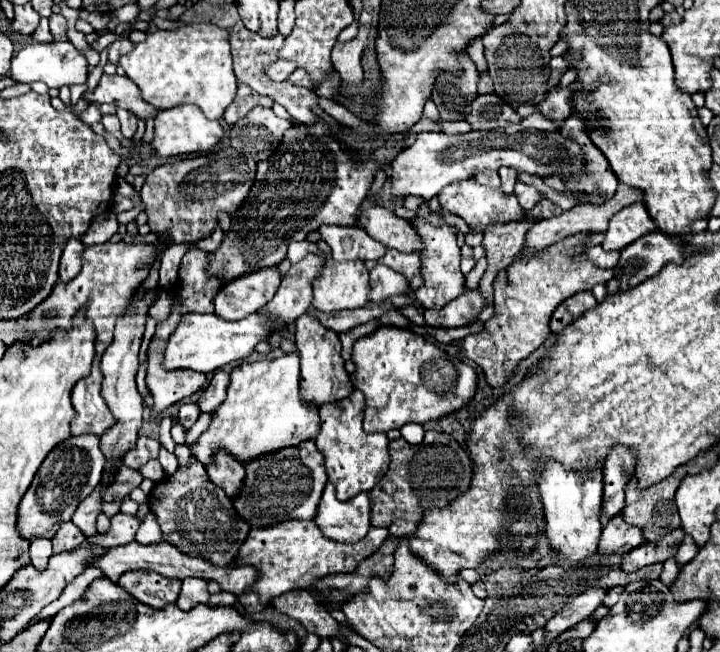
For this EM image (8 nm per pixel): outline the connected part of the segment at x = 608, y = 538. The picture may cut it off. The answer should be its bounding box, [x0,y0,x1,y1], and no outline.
[599,515,643,553]

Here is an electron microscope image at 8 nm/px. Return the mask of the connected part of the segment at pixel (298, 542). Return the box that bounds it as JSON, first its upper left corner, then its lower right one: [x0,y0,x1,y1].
[235,519,387,611]

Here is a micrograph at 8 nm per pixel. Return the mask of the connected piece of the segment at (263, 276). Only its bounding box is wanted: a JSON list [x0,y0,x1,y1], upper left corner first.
[215,267,281,321]

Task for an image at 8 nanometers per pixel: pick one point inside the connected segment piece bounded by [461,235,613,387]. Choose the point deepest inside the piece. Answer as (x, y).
(525, 294)

